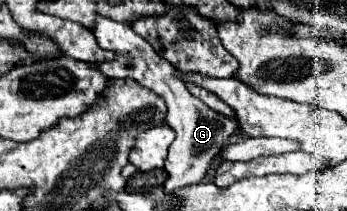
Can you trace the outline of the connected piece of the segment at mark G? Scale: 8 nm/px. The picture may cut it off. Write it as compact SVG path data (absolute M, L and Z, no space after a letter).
M99 17L95 23L93 35L101 49L115 53L113 61L95 63L97 67L101 67L103 75L109 75L109 79L131 77L139 85L155 91L167 103L169 111L167 111L165 121L177 133L177 137L173 141L173 145L169 147L169 157L165 161L165 171L169 173L169 179L165 181L165 191L171 193L179 187L201 183L209 169L209 163L215 159L215 155L219 155L219 151L229 143L231 135L239 127L237 121L233 117L225 117L225 115L209 109L203 101L193 97L187 91L185 83L175 75L175 67L171 63L167 63L161 55L157 55L153 51L153 47L143 37L139 37L135 31L131 31L131 27L127 23L117 23L113 19Z

